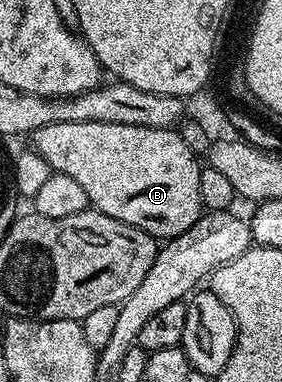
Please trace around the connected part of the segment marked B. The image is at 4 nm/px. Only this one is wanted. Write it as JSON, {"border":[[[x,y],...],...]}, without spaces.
{"border":[[[53,123],[33,132],[33,139],[33,150],[48,161],[51,172],[72,177],[82,186],[84,193],[88,193],[93,210],[153,235],[155,240],[175,239],[180,233],[192,229],[194,222],[203,214],[199,156],[182,140],[177,130],[115,123]]]}

